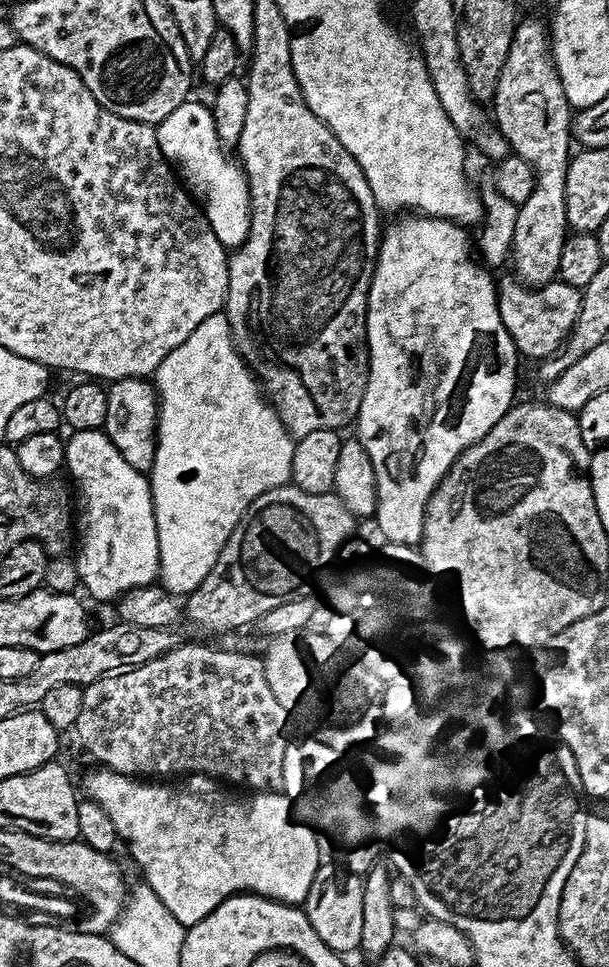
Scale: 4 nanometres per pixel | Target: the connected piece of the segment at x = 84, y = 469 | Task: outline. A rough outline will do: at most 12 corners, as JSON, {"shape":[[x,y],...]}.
{"shape":[[103,430],[72,432],[84,499],[79,583],[96,600],[157,583],[152,485]]}

